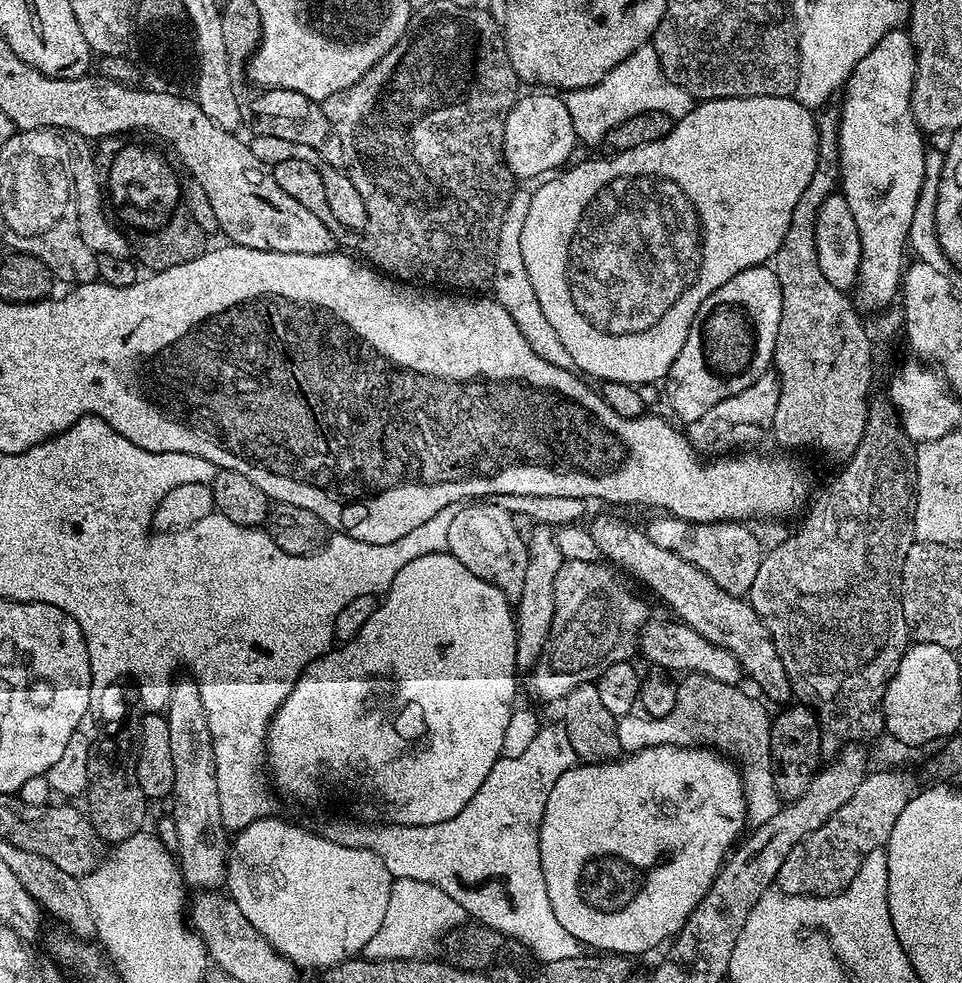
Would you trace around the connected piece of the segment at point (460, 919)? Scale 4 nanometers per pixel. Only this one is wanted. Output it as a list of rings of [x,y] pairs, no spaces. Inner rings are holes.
[[[393,879],[390,898],[386,906],[386,914],[382,918],[382,926],[378,926],[378,934],[370,942],[366,942],[362,956],[367,960],[410,959],[428,954],[432,947],[447,932],[460,928],[466,921],[466,913],[450,894],[438,890],[438,886],[430,886],[426,882]]]

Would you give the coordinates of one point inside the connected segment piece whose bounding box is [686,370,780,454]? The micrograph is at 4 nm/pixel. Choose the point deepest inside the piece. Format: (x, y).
(745, 418)

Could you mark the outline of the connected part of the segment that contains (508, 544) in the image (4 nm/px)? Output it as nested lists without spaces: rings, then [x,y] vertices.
[[[468,502],[456,508],[448,535],[447,551],[458,558],[470,574],[478,574],[478,578],[498,586],[509,602],[519,600],[528,565],[528,545],[525,537],[520,537],[520,528],[516,523],[517,517],[503,503]]]

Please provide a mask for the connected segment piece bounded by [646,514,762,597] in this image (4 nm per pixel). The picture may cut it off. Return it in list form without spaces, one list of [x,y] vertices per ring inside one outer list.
[[[667,514],[657,515],[657,520],[646,524],[648,537],[662,550],[670,550],[678,554],[678,558],[686,558],[698,570],[702,570],[722,590],[743,597],[754,586],[754,578],[758,574],[762,547],[760,540],[751,532],[749,525],[735,520],[723,520],[717,524],[695,524],[689,520],[680,520]]]

